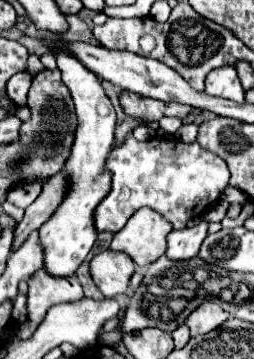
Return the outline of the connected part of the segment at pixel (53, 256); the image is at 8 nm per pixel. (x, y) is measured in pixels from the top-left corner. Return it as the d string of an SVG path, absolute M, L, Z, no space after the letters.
M66 48L56 50L56 64L62 72L62 82L68 86L72 100L76 104L78 128L76 140L72 146L72 154L64 166L64 172L70 172L70 186L66 200L60 204L56 214L40 228L40 242L44 246L44 270L52 276L74 276L78 266L88 256L90 248L96 242L96 228L94 228L94 208L100 204L102 196L108 194L110 176L104 172L106 158L114 144L114 126L116 126L116 112L110 98L104 94L100 78L90 72L72 52Z

